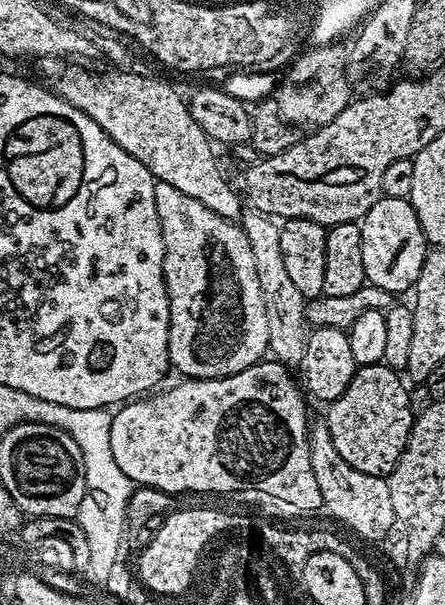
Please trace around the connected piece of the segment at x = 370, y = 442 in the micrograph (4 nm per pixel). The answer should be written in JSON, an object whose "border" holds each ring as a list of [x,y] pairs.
{"border":[[[384,364],[358,366],[343,394],[328,403],[332,453],[364,474],[388,476],[407,444],[409,431],[413,429],[415,417],[409,407],[409,391],[397,378],[400,378],[398,371]]]}

